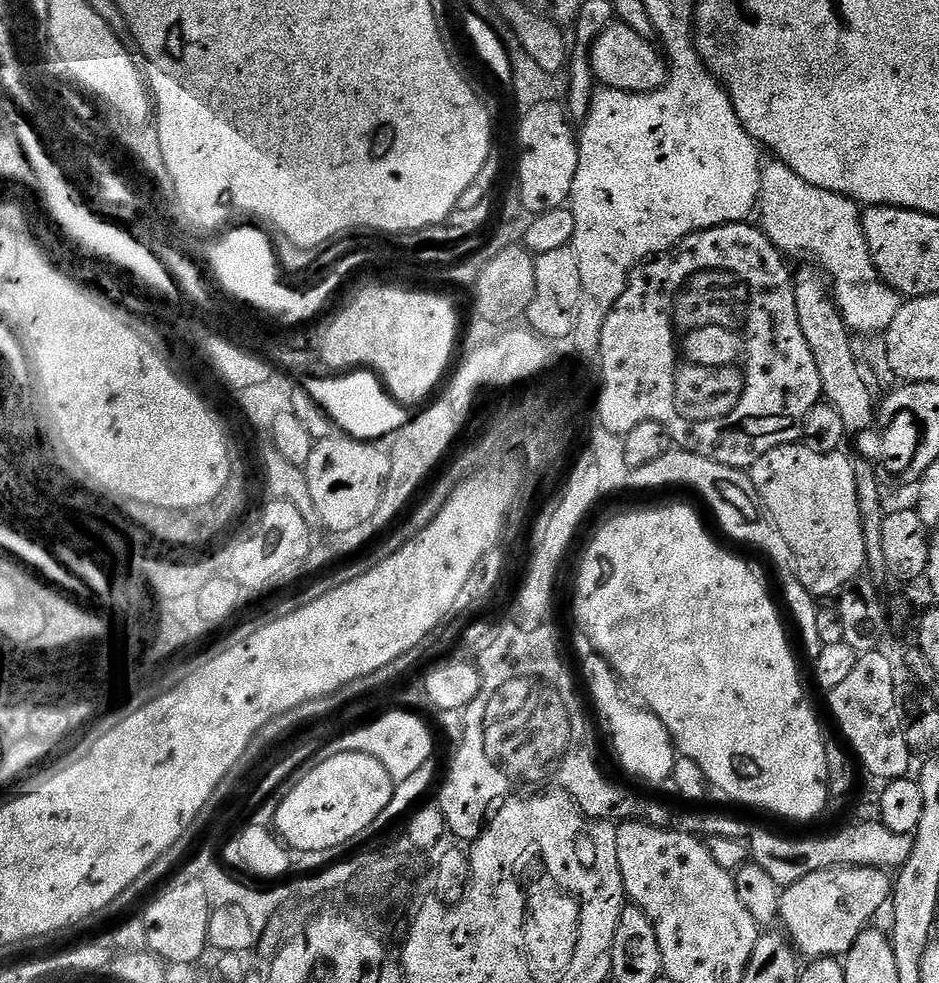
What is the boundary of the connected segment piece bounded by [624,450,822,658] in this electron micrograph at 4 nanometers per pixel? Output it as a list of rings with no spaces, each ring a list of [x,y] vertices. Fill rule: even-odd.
[[[670,450],[662,454],[662,458],[654,458],[650,466],[638,466],[632,468],[632,476],[624,476],[624,484],[630,490],[637,488],[664,488],[667,484],[685,484],[693,488],[702,499],[708,503],[710,511],[716,515],[720,528],[732,540],[740,544],[753,544],[761,548],[772,559],[776,572],[780,575],[780,584],[784,587],[784,600],[800,627],[800,636],[804,639],[804,648],[809,652],[809,657],[816,657],[821,650],[821,642],[818,638],[818,611],[817,601],[804,589],[802,582],[796,576],[796,569],[792,566],[792,555],[778,530],[772,525],[772,521],[762,511],[758,503],[756,491],[752,485],[751,475],[747,471],[730,466],[722,466],[710,458],[702,458],[693,452],[683,450]]]

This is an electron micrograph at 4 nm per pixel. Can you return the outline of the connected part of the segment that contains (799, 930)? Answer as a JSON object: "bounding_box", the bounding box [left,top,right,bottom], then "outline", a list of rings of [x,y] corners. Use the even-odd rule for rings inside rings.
{"bounding_box":[779,868,893,958],"outline":[[[827,868],[814,874],[806,874],[798,882],[787,885],[780,893],[779,923],[784,923],[783,931],[790,937],[801,957],[819,958],[830,956],[843,957],[854,946],[858,934],[873,923],[880,911],[885,911],[891,901],[893,877],[883,868]]]}

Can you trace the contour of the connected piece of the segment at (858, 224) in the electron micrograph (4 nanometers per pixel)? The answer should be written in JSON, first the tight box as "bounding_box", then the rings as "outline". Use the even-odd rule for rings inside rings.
{"bounding_box":[760,159,902,333],"outline":[[[778,159],[769,161],[760,169],[760,231],[785,257],[800,256],[805,252],[817,260],[815,263],[830,281],[832,299],[849,332],[883,333],[894,314],[898,314],[902,297],[881,280],[870,258],[861,205],[842,194],[810,186],[810,182],[798,178],[790,166]]]}

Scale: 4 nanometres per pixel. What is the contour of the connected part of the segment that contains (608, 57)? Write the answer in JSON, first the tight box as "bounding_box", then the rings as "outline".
{"bounding_box":[590,22,670,92],"outline":[[[614,22],[593,42],[590,53],[592,61],[592,75],[605,88],[616,88],[620,92],[653,92],[658,90],[670,75],[669,62],[662,55],[661,49],[649,37],[634,34],[630,26]]]}

